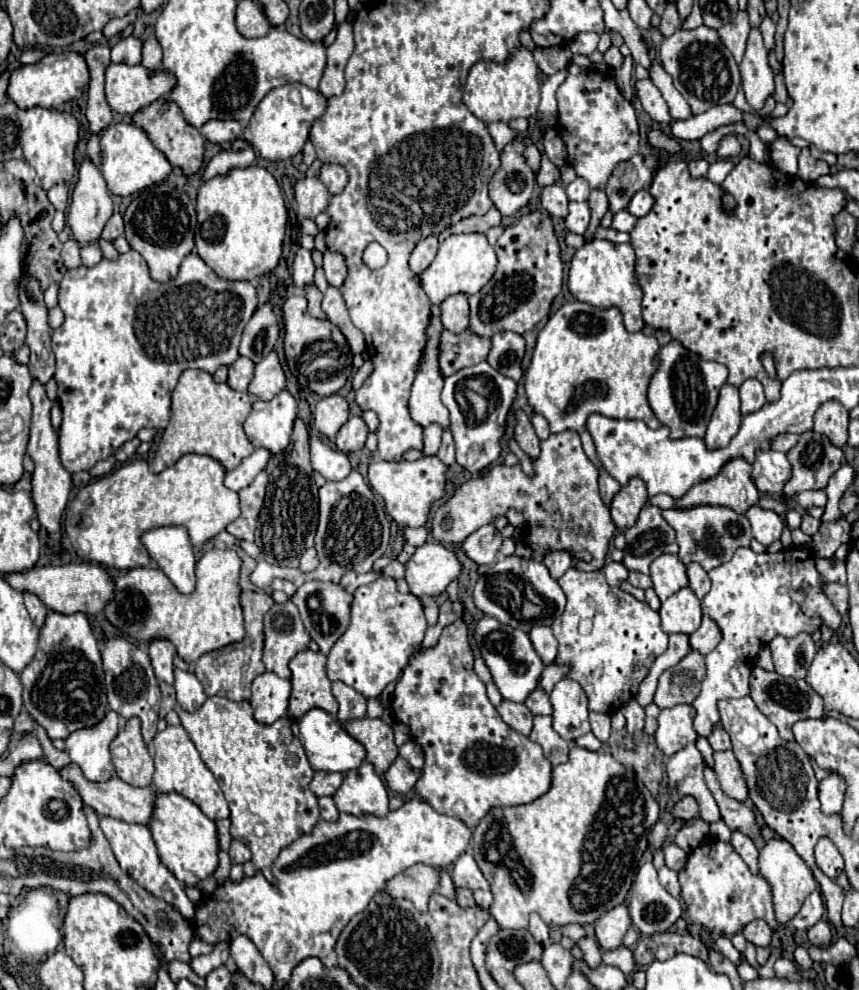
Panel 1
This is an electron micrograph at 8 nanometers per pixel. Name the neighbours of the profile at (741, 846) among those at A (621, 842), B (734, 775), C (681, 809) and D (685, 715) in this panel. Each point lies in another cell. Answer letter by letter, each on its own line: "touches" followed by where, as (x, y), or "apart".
A: apart
B: apart
C: apart
D: apart

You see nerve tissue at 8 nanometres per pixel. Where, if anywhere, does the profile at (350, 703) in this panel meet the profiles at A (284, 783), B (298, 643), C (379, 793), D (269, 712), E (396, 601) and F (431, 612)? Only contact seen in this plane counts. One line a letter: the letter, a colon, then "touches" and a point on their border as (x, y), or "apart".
A: apart
B: apart
C: apart
D: apart
E: touches (352, 687)
F: apart

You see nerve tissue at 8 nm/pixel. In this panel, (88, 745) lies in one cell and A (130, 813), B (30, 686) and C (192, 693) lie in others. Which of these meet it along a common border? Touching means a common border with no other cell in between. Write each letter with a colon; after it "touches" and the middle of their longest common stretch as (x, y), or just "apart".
A: touches (86, 778)
B: touches (88, 727)
C: apart

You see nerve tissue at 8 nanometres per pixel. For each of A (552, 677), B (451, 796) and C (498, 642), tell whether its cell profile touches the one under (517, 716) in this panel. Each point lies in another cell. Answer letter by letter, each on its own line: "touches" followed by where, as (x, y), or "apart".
A: apart
B: touches (509, 725)
C: touches (514, 701)

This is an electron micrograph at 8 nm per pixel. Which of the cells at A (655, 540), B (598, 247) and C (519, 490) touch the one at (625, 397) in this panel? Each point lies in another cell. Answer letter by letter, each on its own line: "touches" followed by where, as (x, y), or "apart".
A: apart
B: touches (609, 308)
C: touches (566, 430)

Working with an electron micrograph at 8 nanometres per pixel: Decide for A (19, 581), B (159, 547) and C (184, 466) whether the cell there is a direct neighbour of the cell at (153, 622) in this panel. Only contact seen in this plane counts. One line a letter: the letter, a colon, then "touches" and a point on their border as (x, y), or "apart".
A: touches (112, 594)
B: touches (173, 584)
C: touches (133, 568)

